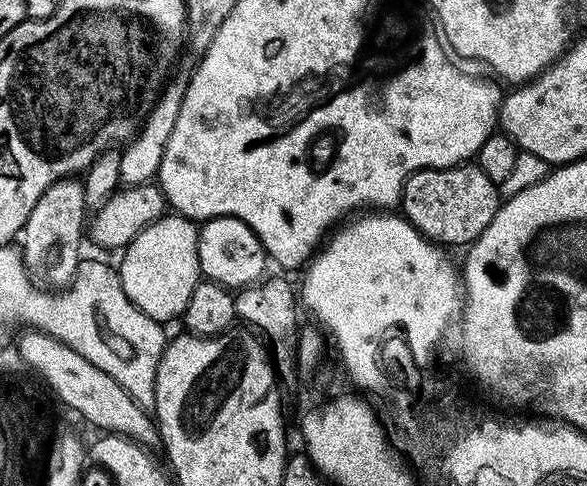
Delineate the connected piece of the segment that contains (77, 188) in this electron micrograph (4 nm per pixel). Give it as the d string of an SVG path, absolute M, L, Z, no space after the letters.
M82 179L58 180L41 194L21 233L23 264L27 267L27 276L36 286L44 290L63 290L70 285L81 263L79 243L85 240L88 216Z

